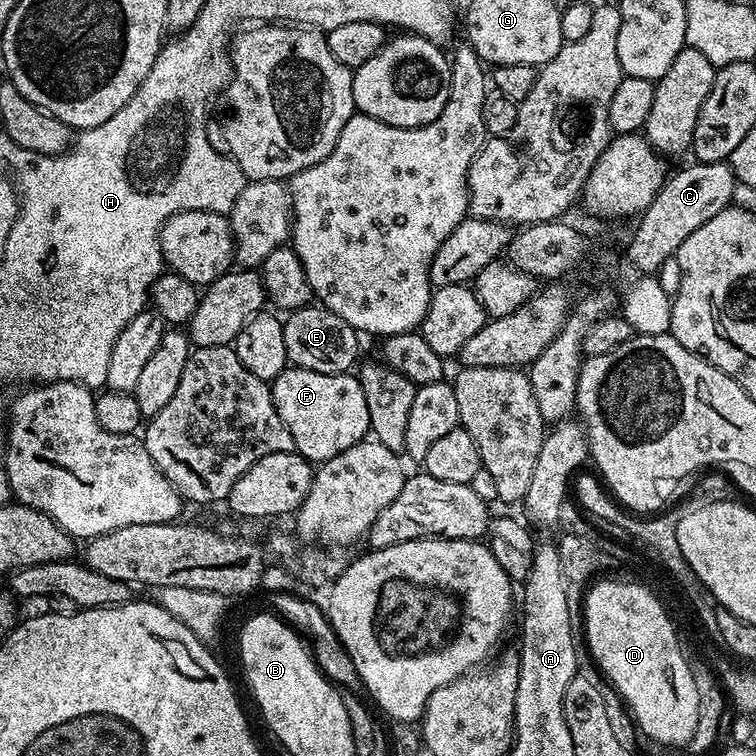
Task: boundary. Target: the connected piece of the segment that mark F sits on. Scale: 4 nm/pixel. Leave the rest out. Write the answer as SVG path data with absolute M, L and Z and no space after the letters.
M289 366L270 381L274 410L278 410L278 418L290 430L290 438L294 438L296 451L307 460L323 462L342 454L342 450L350 450L359 440L365 439L370 432L370 410L366 410L366 394L362 394L359 379L352 374L318 374L314 370Z

